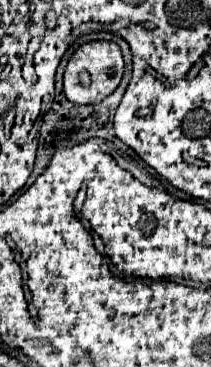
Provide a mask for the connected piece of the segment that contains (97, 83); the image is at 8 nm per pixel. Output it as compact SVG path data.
M95 40L79 46L65 68L65 96L75 104L95 104L113 94L123 76L121 48L111 40Z

